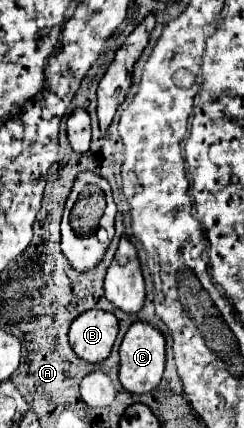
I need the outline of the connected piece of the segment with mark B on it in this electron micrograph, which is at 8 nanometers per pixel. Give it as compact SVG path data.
M89 309L73 321L69 329L69 343L81 359L99 363L109 357L117 329L119 321L113 313L103 309Z

